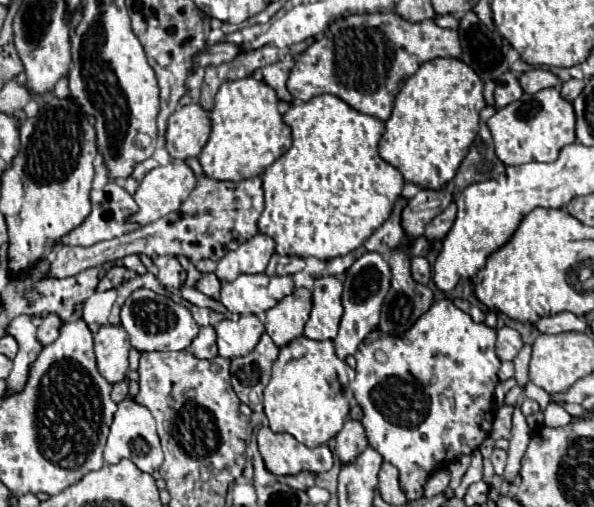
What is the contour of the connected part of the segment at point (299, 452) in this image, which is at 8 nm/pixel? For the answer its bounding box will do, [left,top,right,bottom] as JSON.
[258,426,334,476]

